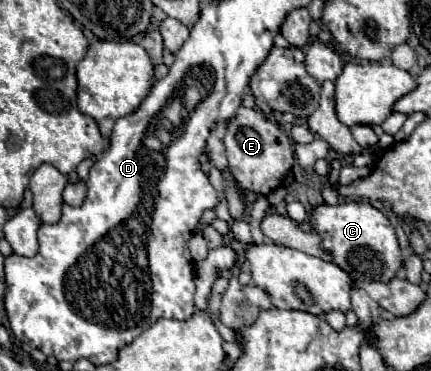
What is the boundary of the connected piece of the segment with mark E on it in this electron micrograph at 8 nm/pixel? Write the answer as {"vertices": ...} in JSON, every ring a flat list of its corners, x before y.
{"vertices":[[240,107,234,119,228,123,224,147,228,157,226,171,232,175,236,185,240,185,240,189,254,195,270,195,284,183,294,165,294,153,288,135,278,127,276,121,266,119,262,111,254,111,248,107]]}

